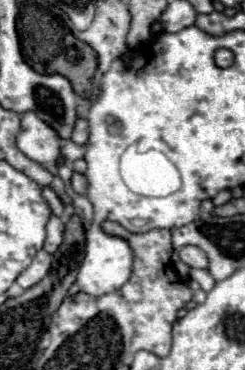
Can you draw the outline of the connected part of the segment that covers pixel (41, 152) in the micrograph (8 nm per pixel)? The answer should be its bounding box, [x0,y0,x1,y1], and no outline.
[16,112,60,174]

